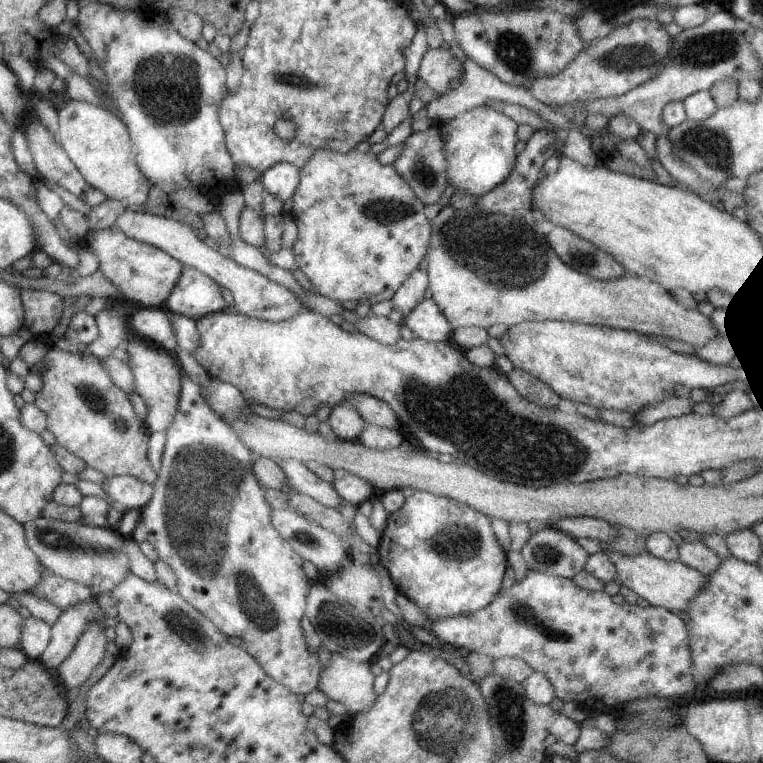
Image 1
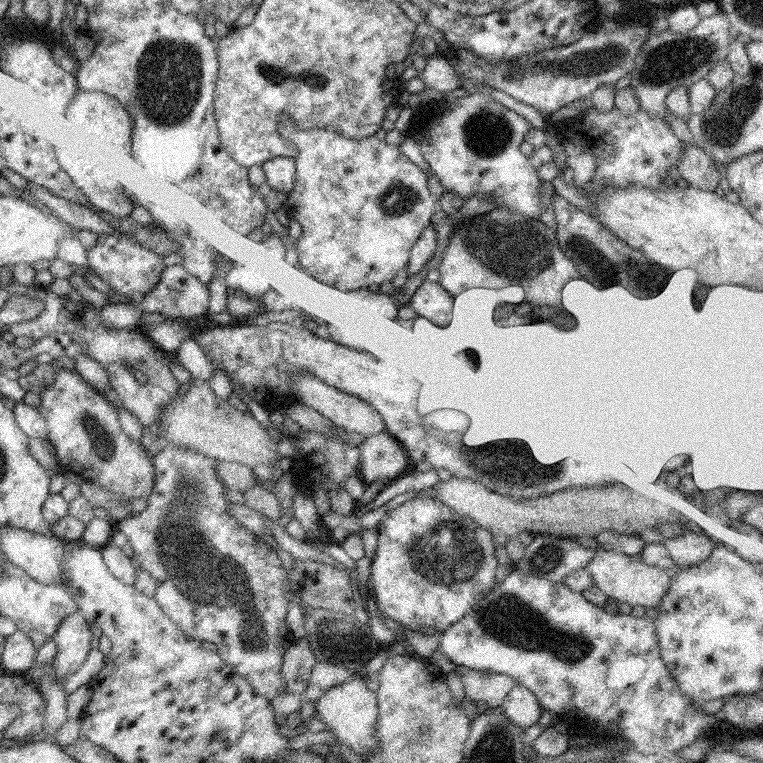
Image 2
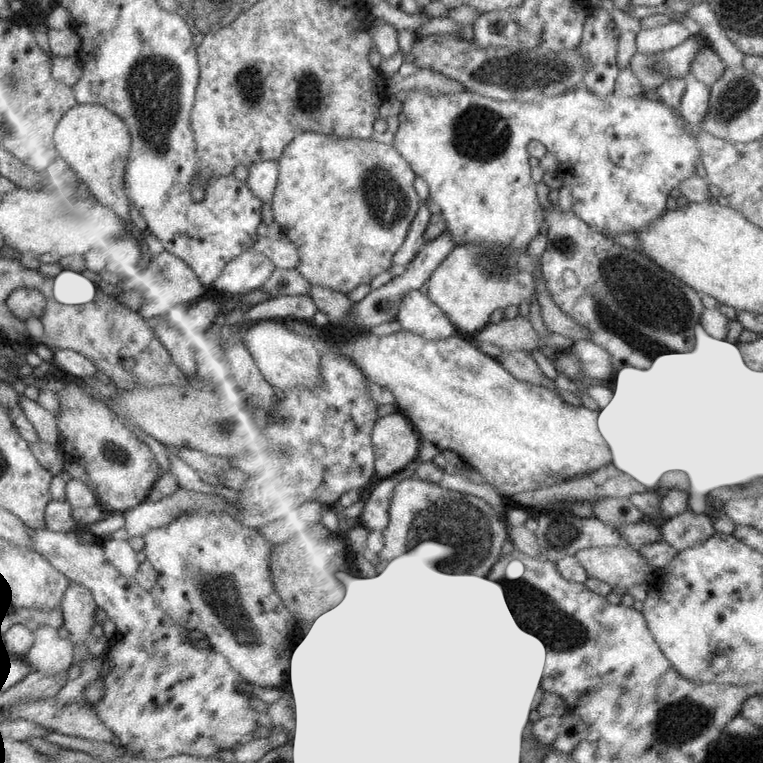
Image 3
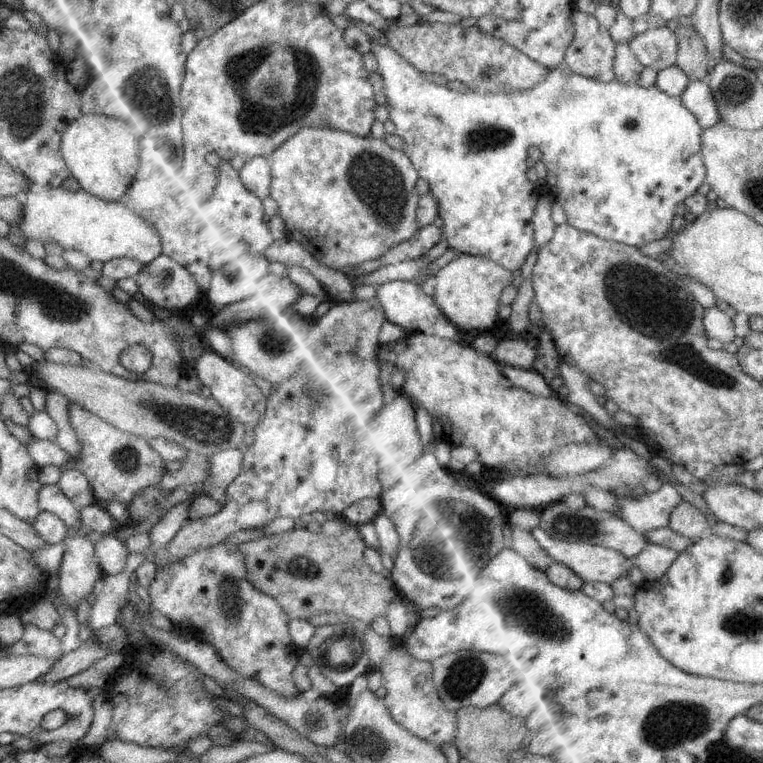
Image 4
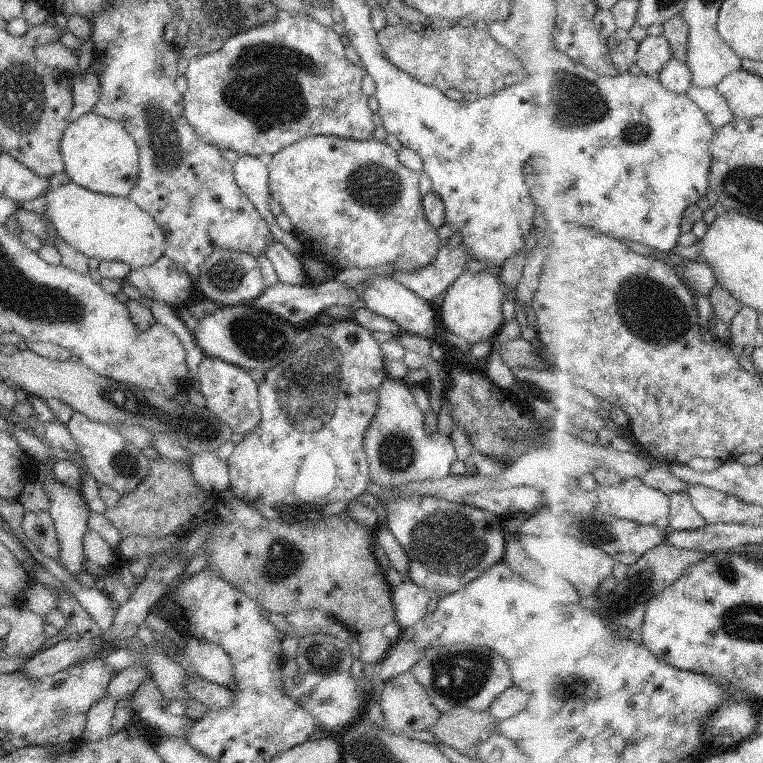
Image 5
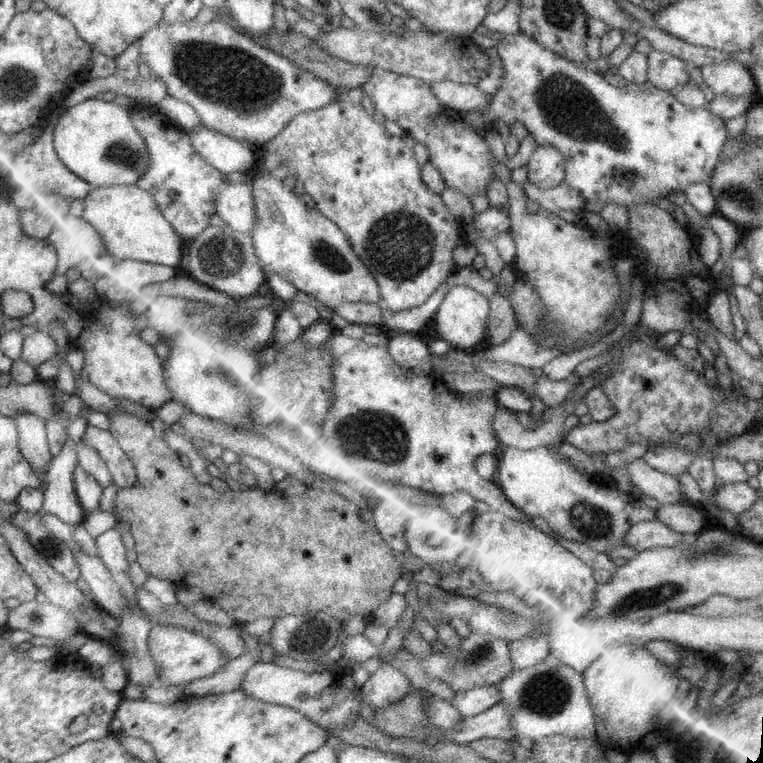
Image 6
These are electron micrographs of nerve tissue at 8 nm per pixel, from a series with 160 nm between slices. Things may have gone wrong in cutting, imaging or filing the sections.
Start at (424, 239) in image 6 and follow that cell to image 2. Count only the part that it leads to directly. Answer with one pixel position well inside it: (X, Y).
(362, 202)

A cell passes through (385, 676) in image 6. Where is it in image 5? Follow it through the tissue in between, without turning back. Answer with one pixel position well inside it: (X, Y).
(406, 705)

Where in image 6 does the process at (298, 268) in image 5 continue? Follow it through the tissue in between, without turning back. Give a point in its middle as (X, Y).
(237, 204)

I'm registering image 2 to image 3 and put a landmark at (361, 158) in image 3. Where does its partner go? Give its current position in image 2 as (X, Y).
(369, 154)

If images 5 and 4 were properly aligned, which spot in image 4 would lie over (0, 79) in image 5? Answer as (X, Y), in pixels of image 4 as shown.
(2, 79)

